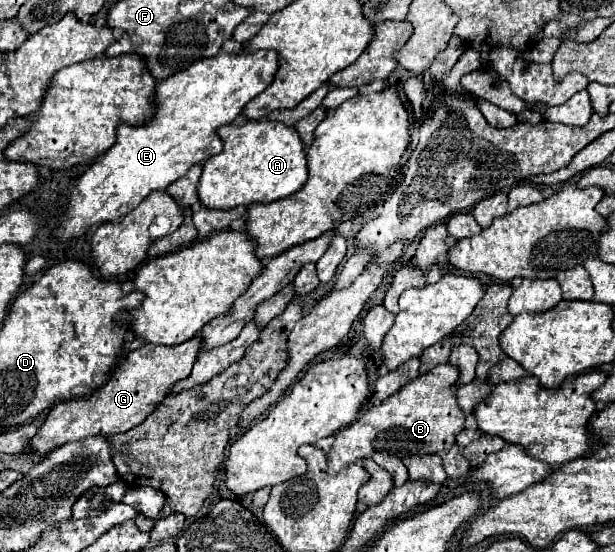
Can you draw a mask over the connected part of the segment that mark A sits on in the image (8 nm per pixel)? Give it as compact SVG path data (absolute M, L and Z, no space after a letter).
M262 119L242 125L224 125L218 129L218 135L224 139L224 149L204 163L198 183L202 205L210 209L234 209L238 205L272 203L304 187L308 179L308 157L294 127Z

